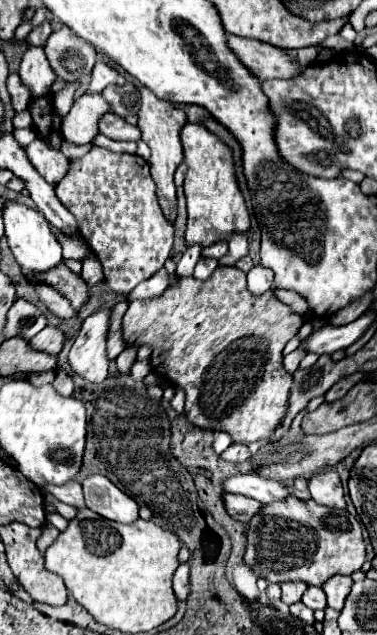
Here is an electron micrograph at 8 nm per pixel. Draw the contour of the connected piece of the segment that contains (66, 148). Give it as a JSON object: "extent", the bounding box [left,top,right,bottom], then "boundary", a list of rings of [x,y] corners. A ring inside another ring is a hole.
{"extent":[60,140,92,160],"boundary":[[[65,140],[62,141],[61,145],[60,150],[68,160],[84,156],[92,147],[90,143],[78,146]]]}

